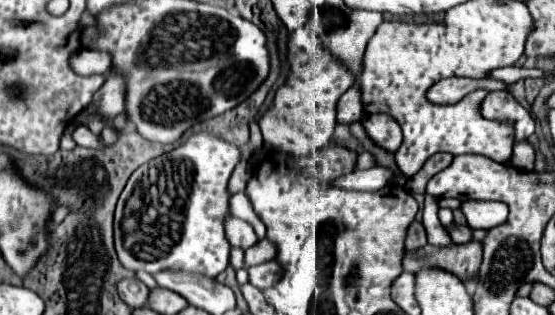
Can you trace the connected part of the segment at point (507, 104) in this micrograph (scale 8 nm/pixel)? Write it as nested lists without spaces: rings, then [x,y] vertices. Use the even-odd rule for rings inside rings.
[[[491,91],[481,101],[481,115],[487,119],[507,119],[515,129],[515,142],[527,139],[535,131],[535,121],[529,111],[507,91]]]

